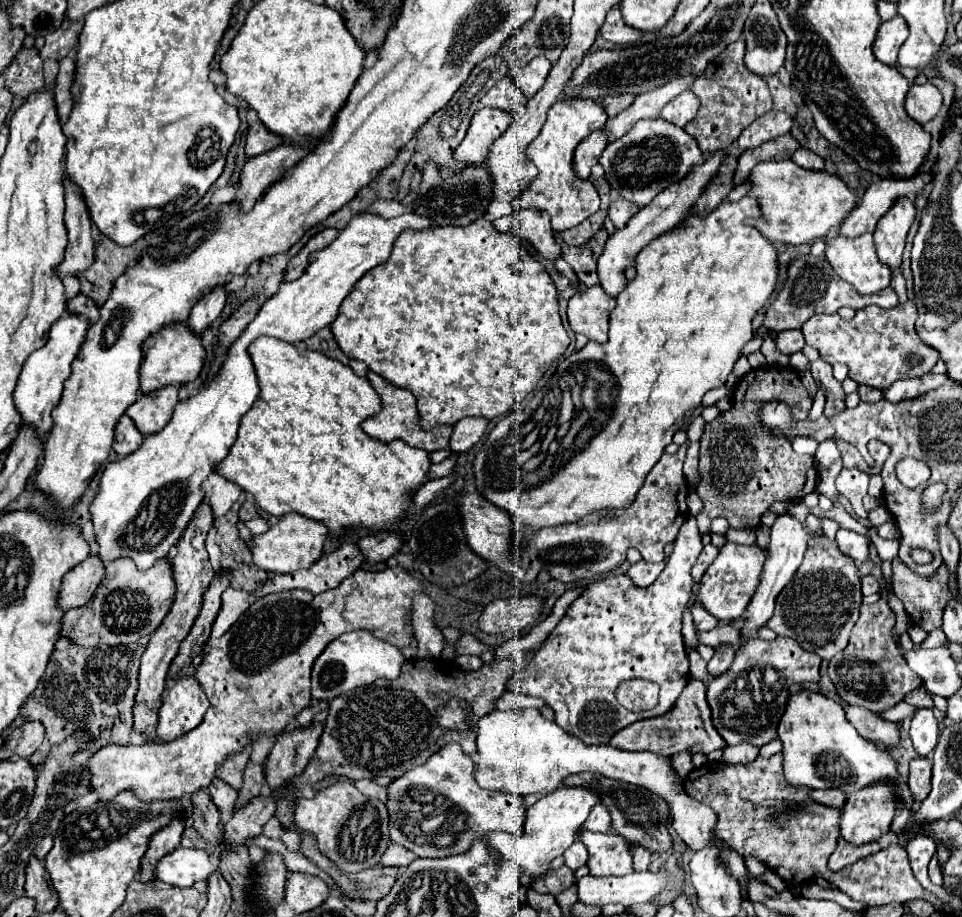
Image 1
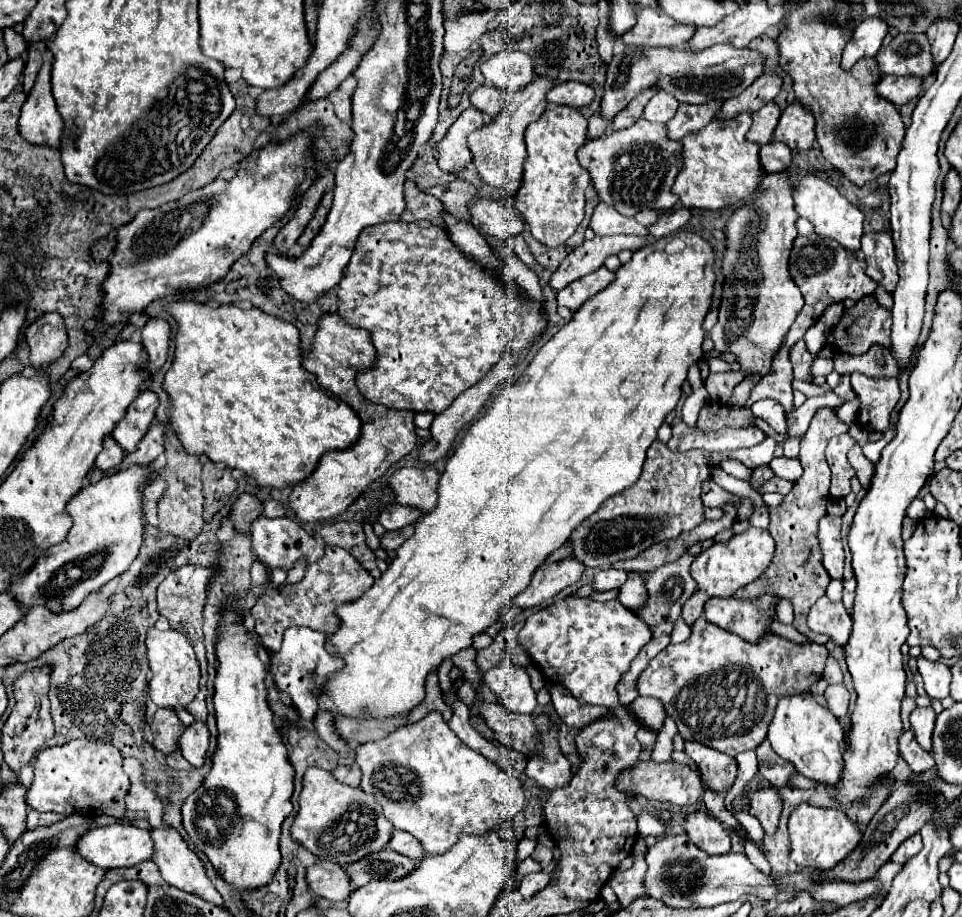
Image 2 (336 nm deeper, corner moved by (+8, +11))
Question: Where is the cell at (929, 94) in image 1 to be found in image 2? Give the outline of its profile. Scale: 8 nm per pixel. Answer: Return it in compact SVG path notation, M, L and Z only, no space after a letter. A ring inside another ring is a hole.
M884 75L876 89L884 99L888 99L900 107L920 95L922 79L920 77L888 77L888 75Z

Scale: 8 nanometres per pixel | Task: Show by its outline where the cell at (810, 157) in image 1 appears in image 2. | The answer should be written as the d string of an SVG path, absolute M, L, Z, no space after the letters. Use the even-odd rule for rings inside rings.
M770 141L760 151L760 163L766 173L778 173L792 165L792 151L780 141Z

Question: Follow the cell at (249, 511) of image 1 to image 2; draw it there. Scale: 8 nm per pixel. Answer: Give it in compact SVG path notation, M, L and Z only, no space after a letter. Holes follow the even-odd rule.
M266 499L264 501L264 515L266 517L284 517L286 509L282 507L282 503L274 501L274 499Z

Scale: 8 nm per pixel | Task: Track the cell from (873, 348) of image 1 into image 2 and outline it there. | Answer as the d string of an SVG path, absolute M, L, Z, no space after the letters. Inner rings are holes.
M874 295L862 297L854 307L846 309L834 325L834 347L848 355L864 355L872 343L892 349L890 325L890 309L882 307Z

